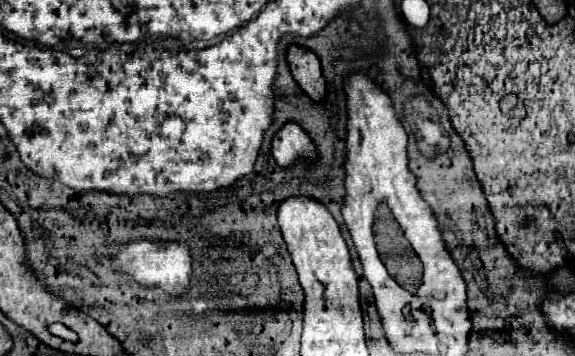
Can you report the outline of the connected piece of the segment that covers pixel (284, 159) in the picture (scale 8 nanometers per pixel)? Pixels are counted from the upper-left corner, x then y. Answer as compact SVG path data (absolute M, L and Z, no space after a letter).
M286 122L272 138L272 156L278 166L286 168L302 154L308 158L314 156L312 142L296 122Z

